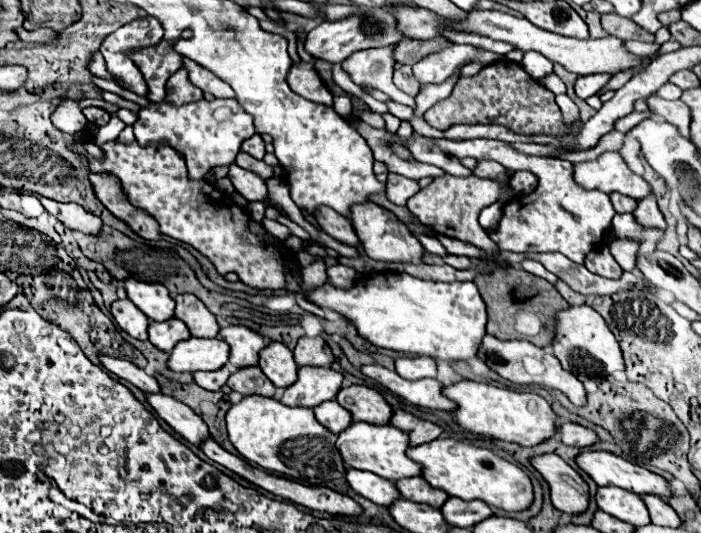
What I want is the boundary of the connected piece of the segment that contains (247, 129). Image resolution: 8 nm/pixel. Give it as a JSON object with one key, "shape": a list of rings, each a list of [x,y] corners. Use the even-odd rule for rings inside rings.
{"shape":[[[198,100],[178,108],[170,102],[150,104],[140,108],[138,120],[134,124],[134,136],[140,146],[166,140],[174,150],[184,154],[188,176],[192,180],[204,178],[204,174],[216,166],[230,166],[240,152],[242,142],[254,134],[254,118],[244,112],[238,100]],[[220,110],[230,110],[230,116],[220,120]]]}

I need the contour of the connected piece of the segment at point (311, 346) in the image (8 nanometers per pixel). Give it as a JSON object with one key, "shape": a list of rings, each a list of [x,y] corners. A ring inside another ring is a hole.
{"shape":[[[304,336],[294,348],[294,360],[298,366],[330,366],[334,362],[334,356],[322,336]]]}

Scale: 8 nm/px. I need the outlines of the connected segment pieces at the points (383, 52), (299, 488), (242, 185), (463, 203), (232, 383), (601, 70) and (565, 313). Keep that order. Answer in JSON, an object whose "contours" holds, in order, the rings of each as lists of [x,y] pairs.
{"contours":[[[[394,46],[360,50],[342,62],[342,70],[348,72],[354,84],[368,84],[372,88],[378,88],[386,92],[394,102],[406,104],[415,110],[415,99],[398,90],[392,82],[392,72],[394,72],[392,52],[394,52]]],[[[204,438],[204,442],[202,442],[198,448],[200,448],[212,462],[216,462],[216,464],[220,464],[220,466],[232,470],[234,474],[238,474],[240,478],[248,480],[250,484],[254,484],[254,486],[258,486],[258,488],[262,488],[262,490],[266,490],[266,492],[270,492],[270,494],[274,494],[274,496],[280,496],[280,498],[284,498],[284,500],[290,500],[290,502],[294,502],[294,504],[298,504],[298,506],[304,506],[304,508],[310,508],[310,510],[328,512],[328,514],[334,514],[334,516],[336,516],[336,514],[356,516],[356,514],[362,512],[362,508],[360,508],[352,498],[348,498],[348,496],[344,496],[344,494],[338,494],[338,492],[334,492],[334,490],[330,490],[330,488],[324,488],[324,486],[318,486],[318,488],[314,488],[314,486],[304,486],[304,484],[300,484],[300,482],[294,482],[294,480],[276,476],[276,474],[272,474],[272,472],[266,472],[266,470],[262,470],[262,468],[258,468],[258,466],[252,466],[252,464],[246,462],[244,458],[226,452],[222,446],[218,446],[218,444],[216,444],[214,440],[210,440],[210,438]]],[[[232,164],[228,178],[232,180],[236,192],[242,194],[248,202],[256,202],[256,200],[258,200],[258,202],[266,202],[268,206],[274,206],[282,216],[286,216],[286,212],[284,212],[280,206],[268,202],[268,188],[266,188],[266,182],[264,182],[258,174],[248,172],[248,170],[240,170],[236,164]]],[[[474,174],[466,176],[466,178],[456,178],[456,176],[438,176],[434,178],[426,188],[422,188],[416,196],[412,196],[408,200],[408,210],[428,228],[432,228],[436,234],[444,234],[448,238],[456,238],[462,240],[466,244],[472,244],[476,248],[480,248],[488,258],[480,258],[480,260],[490,260],[490,256],[498,254],[498,246],[488,238],[488,234],[482,230],[482,226],[478,224],[478,214],[482,208],[500,202],[506,204],[514,198],[516,194],[512,192],[510,184],[502,184],[496,180],[488,180],[488,178],[478,178]]],[[[258,366],[252,368],[240,368],[238,372],[234,372],[228,378],[228,386],[234,392],[240,392],[242,396],[274,396],[276,394],[276,386],[272,386],[272,382],[268,382],[268,378],[264,378],[264,372]]],[[[470,10],[468,18],[464,22],[448,22],[452,28],[456,30],[464,30],[464,32],[476,32],[494,40],[504,40],[508,44],[514,44],[518,50],[528,52],[528,50],[536,50],[540,54],[544,54],[550,62],[558,62],[562,64],[568,72],[574,74],[618,74],[624,70],[634,70],[640,72],[644,70],[644,66],[648,64],[646,58],[640,58],[628,50],[624,50],[624,40],[616,38],[616,36],[606,36],[600,40],[578,40],[578,38],[564,38],[560,34],[552,34],[548,30],[540,30],[538,26],[534,26],[532,22],[528,22],[526,18],[518,18],[512,14],[504,14],[504,12],[496,12],[496,10]]],[[[570,306],[556,314],[556,338],[552,342],[552,352],[560,360],[562,368],[572,372],[580,382],[602,382],[606,376],[624,370],[622,350],[614,334],[606,326],[604,318],[590,306]]]]}

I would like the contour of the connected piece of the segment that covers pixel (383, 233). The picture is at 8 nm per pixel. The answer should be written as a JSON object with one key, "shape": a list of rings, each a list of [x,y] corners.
{"shape":[[[364,202],[360,206],[352,206],[352,214],[350,214],[350,222],[354,226],[356,236],[360,238],[366,256],[370,256],[372,260],[382,260],[382,262],[418,262],[424,256],[424,248],[420,246],[418,238],[388,210],[372,204],[372,202]]]}

